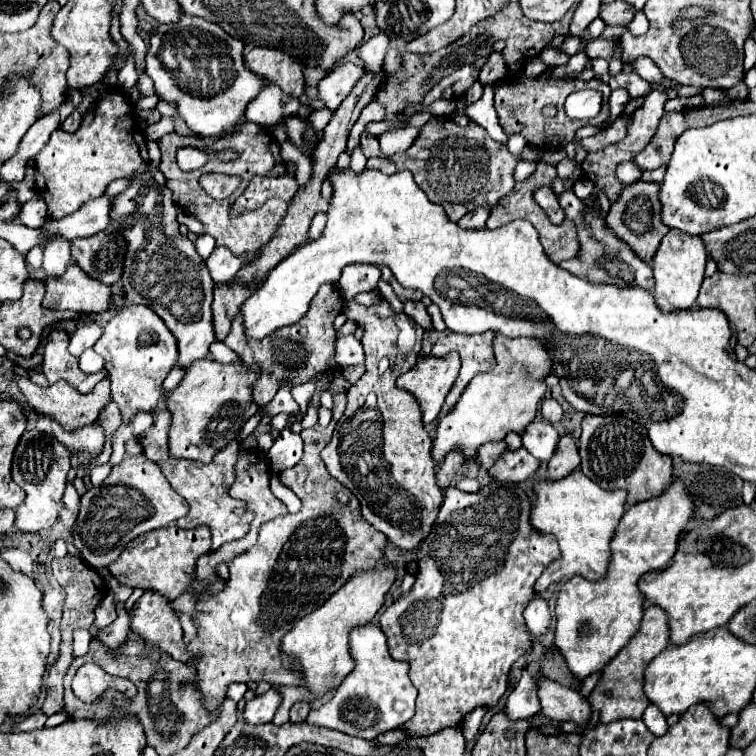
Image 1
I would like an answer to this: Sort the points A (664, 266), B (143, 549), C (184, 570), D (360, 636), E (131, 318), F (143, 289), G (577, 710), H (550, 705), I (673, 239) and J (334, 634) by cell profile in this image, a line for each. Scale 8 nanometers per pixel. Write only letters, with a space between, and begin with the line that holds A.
A I
B C
D
E
F
G H
J

